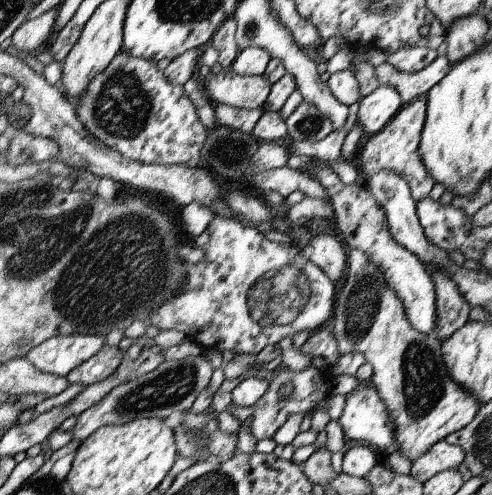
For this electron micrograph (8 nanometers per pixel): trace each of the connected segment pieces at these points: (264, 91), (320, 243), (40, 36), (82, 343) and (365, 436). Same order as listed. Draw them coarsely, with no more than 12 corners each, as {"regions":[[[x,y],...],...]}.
{"regions":[[[231,68],[200,81],[211,101],[262,109],[271,90],[264,75]],[[312,237],[307,255],[336,285],[347,267],[340,237]],[[56,5],[20,25],[12,50],[35,54],[50,38]],[[102,334],[48,338],[25,356],[65,377],[106,344]],[[376,388],[348,392],[338,420],[347,440],[379,454],[394,449],[396,428]]]}

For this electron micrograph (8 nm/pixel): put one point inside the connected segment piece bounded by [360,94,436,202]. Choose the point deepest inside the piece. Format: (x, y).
(395, 148)

